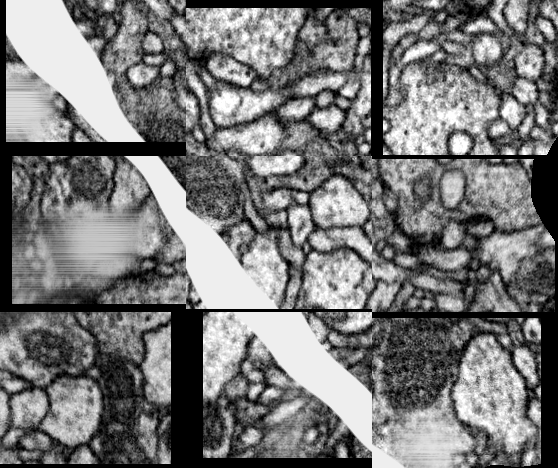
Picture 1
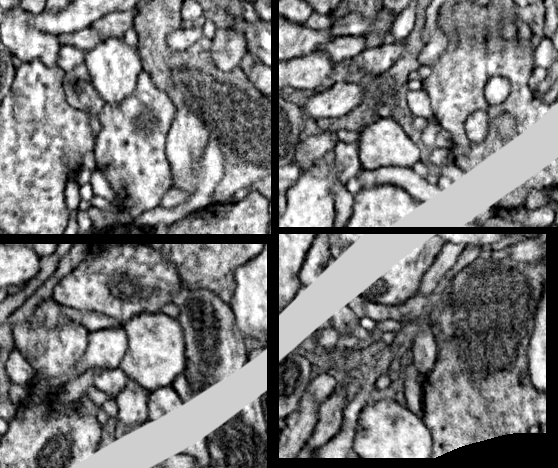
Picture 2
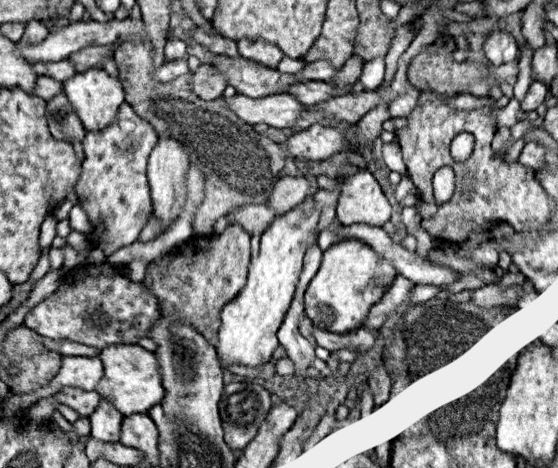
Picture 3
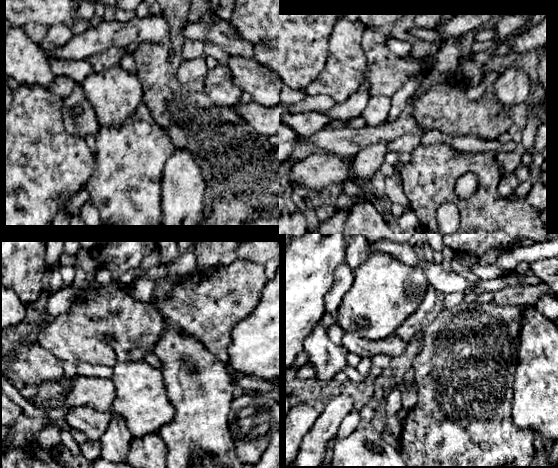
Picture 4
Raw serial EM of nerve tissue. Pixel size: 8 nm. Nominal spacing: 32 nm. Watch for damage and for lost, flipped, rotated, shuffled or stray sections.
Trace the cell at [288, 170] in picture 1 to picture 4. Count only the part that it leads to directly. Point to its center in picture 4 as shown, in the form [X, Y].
[318, 171]

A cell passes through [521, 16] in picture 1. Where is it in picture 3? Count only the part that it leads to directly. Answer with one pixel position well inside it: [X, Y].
[533, 28]

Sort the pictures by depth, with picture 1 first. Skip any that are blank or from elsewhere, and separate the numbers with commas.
1, 2, 3, 4

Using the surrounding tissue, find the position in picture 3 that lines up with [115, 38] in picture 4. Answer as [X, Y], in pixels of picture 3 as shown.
[94, 39]

